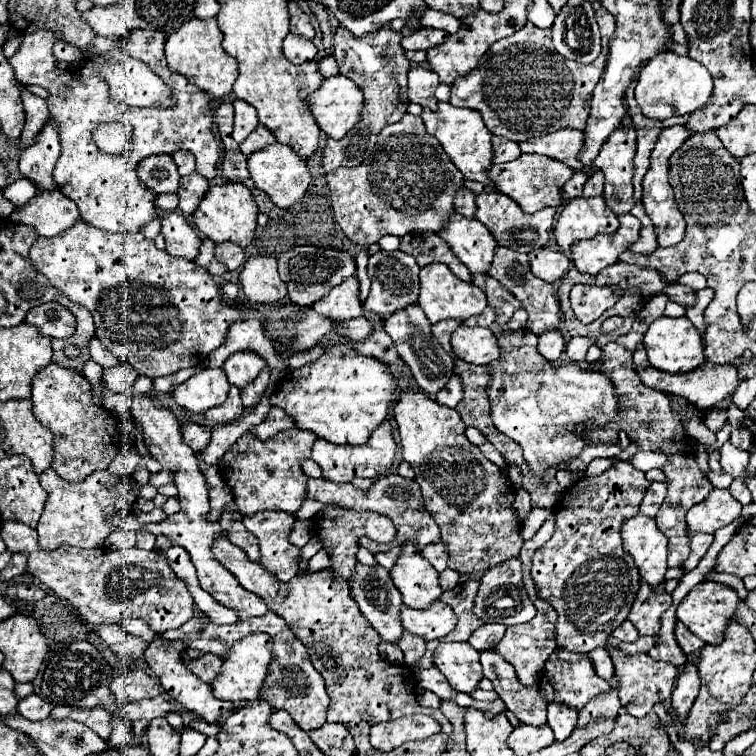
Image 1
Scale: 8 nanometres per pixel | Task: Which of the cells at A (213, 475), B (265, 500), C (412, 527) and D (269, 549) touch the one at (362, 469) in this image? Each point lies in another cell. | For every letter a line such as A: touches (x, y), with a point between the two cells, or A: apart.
A: apart
B: touches (311, 447)
C: touches (334, 482)
D: apart

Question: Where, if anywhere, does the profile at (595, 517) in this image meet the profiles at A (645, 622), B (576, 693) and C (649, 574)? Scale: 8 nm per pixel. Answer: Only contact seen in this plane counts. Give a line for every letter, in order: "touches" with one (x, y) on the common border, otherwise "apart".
A: touches (634, 599)
B: touches (572, 651)
C: touches (626, 550)

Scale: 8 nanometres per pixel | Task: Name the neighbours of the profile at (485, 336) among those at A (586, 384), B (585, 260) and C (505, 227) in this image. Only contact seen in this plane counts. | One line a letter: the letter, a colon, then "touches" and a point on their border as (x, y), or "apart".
A: touches (499, 349)
B: apart
C: apart

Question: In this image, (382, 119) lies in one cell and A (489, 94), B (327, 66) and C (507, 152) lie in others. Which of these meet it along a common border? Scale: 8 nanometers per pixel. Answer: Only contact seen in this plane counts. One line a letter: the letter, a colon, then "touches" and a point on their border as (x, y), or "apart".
A: apart
B: touches (336, 63)
C: apart

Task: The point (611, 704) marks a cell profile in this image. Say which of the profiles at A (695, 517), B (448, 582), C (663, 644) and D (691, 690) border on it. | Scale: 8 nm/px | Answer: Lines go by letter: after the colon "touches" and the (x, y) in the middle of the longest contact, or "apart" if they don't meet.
A: apart
B: apart
C: apart
D: apart

